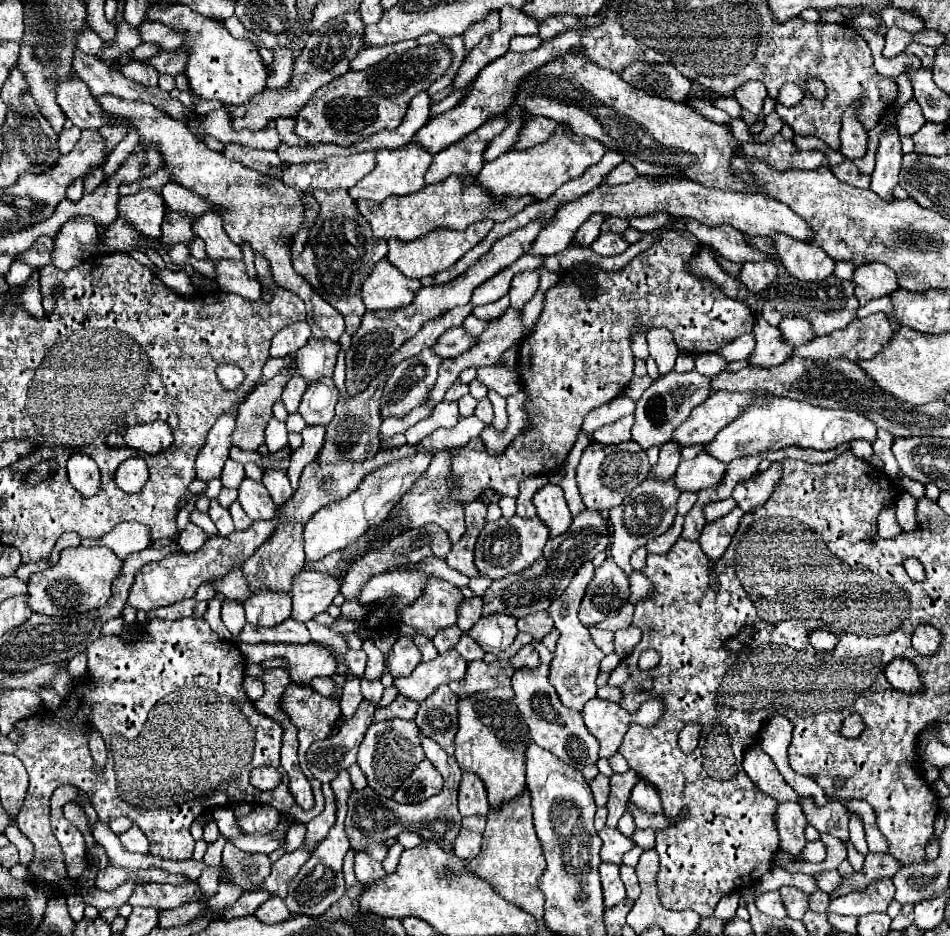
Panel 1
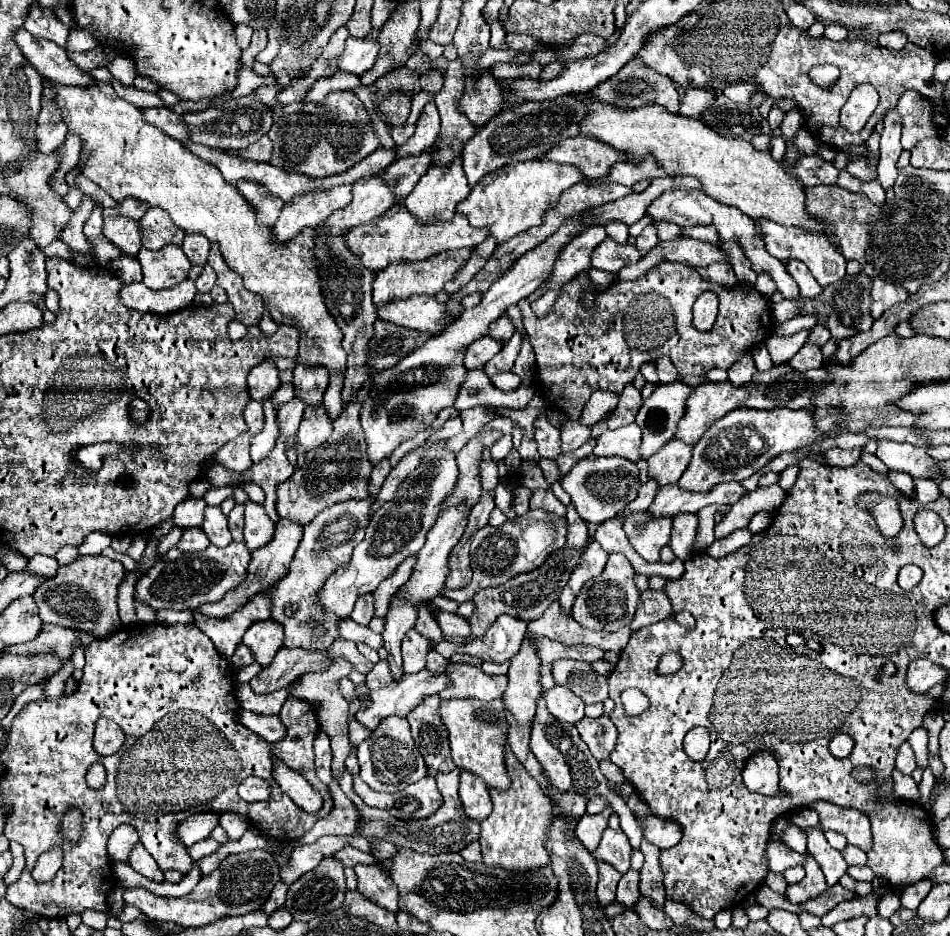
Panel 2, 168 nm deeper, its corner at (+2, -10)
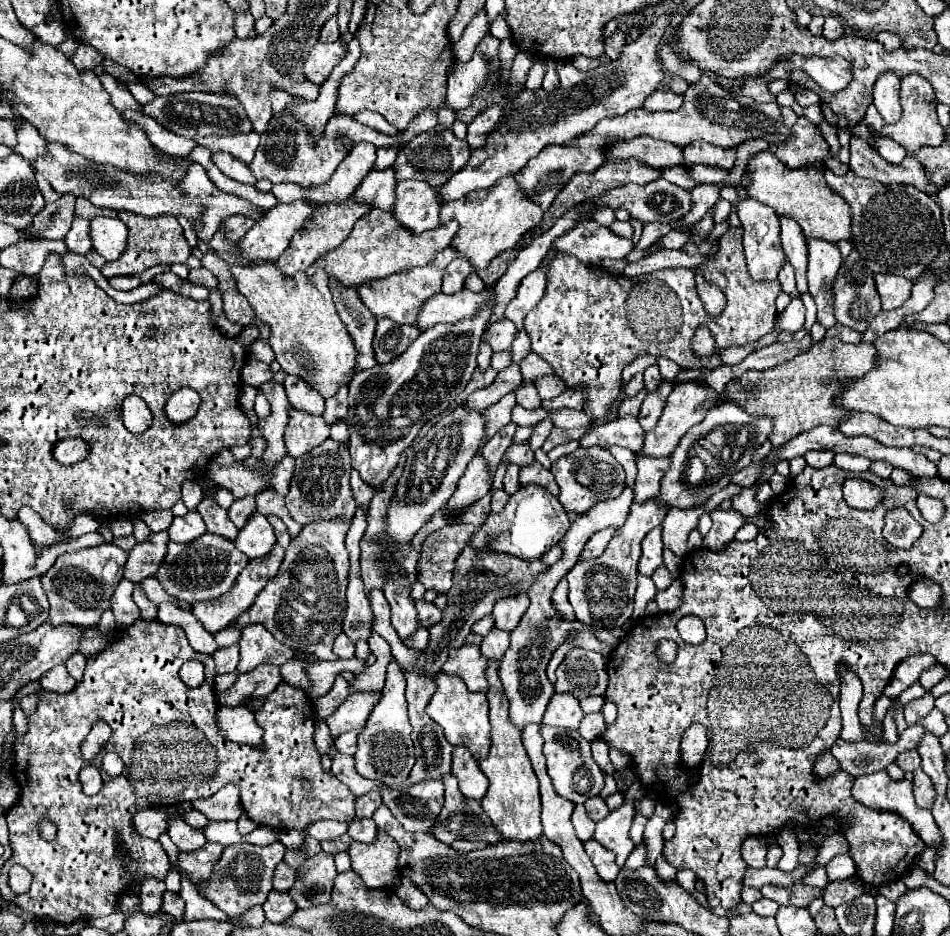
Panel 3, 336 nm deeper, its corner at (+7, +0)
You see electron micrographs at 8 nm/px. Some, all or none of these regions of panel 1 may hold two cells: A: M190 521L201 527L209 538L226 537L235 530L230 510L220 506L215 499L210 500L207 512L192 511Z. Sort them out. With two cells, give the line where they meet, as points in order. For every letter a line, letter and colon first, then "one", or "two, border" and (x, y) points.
A: two, border (207, 512), (206, 514), (216, 527), (217, 535)

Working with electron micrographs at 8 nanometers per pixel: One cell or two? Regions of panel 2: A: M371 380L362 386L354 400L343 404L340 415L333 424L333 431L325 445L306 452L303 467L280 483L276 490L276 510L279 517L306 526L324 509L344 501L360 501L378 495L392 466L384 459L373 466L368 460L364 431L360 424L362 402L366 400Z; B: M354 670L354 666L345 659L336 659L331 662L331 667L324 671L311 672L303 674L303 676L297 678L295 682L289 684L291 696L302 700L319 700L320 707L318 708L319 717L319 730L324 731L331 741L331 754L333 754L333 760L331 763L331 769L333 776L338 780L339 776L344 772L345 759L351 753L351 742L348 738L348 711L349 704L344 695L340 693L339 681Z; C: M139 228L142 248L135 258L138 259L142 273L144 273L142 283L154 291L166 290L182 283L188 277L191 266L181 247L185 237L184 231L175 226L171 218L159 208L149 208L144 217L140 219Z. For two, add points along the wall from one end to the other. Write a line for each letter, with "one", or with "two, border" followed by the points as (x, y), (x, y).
A: two, border (373, 466), (367, 479), (366, 491), (369, 496)
B: one
C: two, border (180, 246), (178, 244), (166, 244), (157, 249), (142, 248)

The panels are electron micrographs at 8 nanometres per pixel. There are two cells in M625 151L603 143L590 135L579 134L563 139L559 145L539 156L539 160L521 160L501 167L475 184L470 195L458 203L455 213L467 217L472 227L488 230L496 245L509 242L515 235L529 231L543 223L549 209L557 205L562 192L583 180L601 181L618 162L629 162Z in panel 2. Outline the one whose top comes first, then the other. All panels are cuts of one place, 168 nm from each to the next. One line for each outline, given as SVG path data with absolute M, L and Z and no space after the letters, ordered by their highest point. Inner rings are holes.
M581 134L563 139L559 145L539 156L539 160L577 167L585 180L595 181L601 181L610 174L610 168L616 163L630 161L627 152L618 151L608 143L591 138L590 135Z
M521 160L501 167L475 184L470 195L458 203L455 213L467 217L472 227L488 230L496 245L509 242L515 235L543 223L549 209L557 205L562 192L585 180L577 167L559 165L554 161Z

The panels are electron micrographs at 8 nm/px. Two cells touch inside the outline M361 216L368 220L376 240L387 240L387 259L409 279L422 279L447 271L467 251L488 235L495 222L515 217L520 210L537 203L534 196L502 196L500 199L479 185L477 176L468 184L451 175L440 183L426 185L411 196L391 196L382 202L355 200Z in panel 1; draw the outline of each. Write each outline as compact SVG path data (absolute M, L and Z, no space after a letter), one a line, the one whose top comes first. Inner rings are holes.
M451 175L443 182L426 185L411 196L391 196L379 203L367 200L355 200L355 203L361 216L368 220L376 240L396 238L401 241L411 241L427 236L428 232L433 232L438 228L463 232L477 221L506 221L508 218L515 217L528 205L537 203L537 199L529 195L502 196L499 199L479 185L477 176L471 176L468 184L465 184L461 176Z
M482 220L469 225L463 232L438 228L433 232L428 232L427 236L419 237L417 240L401 241L391 238L391 240L387 240L389 247L387 252L388 262L393 265L393 268L398 268L409 279L420 280L423 277L434 276L435 273L447 271L467 251L480 244L480 241L488 235L489 230L492 230L493 225L495 225L495 222L492 222L492 220Z

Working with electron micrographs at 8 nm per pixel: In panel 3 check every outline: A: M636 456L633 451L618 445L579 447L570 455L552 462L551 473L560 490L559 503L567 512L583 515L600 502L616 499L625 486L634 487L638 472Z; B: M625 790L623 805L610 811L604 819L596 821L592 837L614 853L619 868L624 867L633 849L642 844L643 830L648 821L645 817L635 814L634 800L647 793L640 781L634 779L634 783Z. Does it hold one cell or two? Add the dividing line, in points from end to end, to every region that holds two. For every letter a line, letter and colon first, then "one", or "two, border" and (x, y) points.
A: two, border (606, 449), (622, 467), (626, 485)
B: two, border (636, 815), (632, 819), (628, 831), (630, 839), (636, 845)

